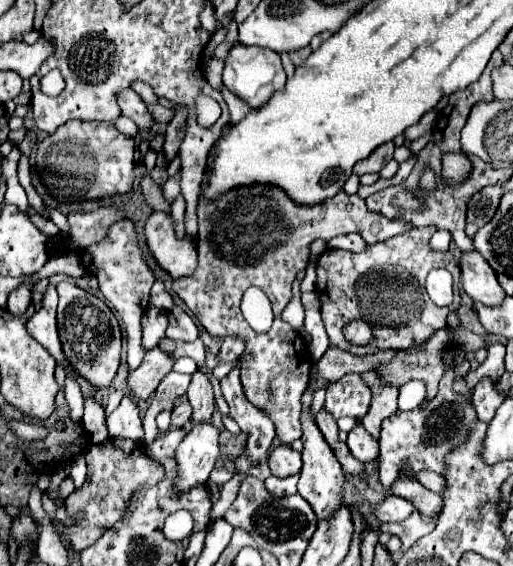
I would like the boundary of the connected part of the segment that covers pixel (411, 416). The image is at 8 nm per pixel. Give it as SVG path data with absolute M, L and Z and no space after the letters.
M448 370L440 380L440 390L436 398L424 410L414 408L408 412L398 412L382 422L378 464L384 496L390 494L388 490L398 476L412 478L418 470L424 468L442 474L442 458L446 456L446 452L450 452L452 446L458 446L462 440L466 440L466 428L476 420L476 412L472 408L472 402L466 402L464 398L452 394L452 384L454 370Z

